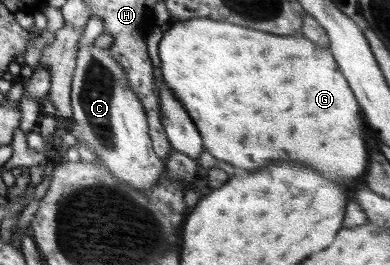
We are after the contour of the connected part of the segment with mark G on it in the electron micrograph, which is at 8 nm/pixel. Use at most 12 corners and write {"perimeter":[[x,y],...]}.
{"perimeter":[[196,18],[158,44],[210,155],[366,171],[360,107],[305,37]]}

